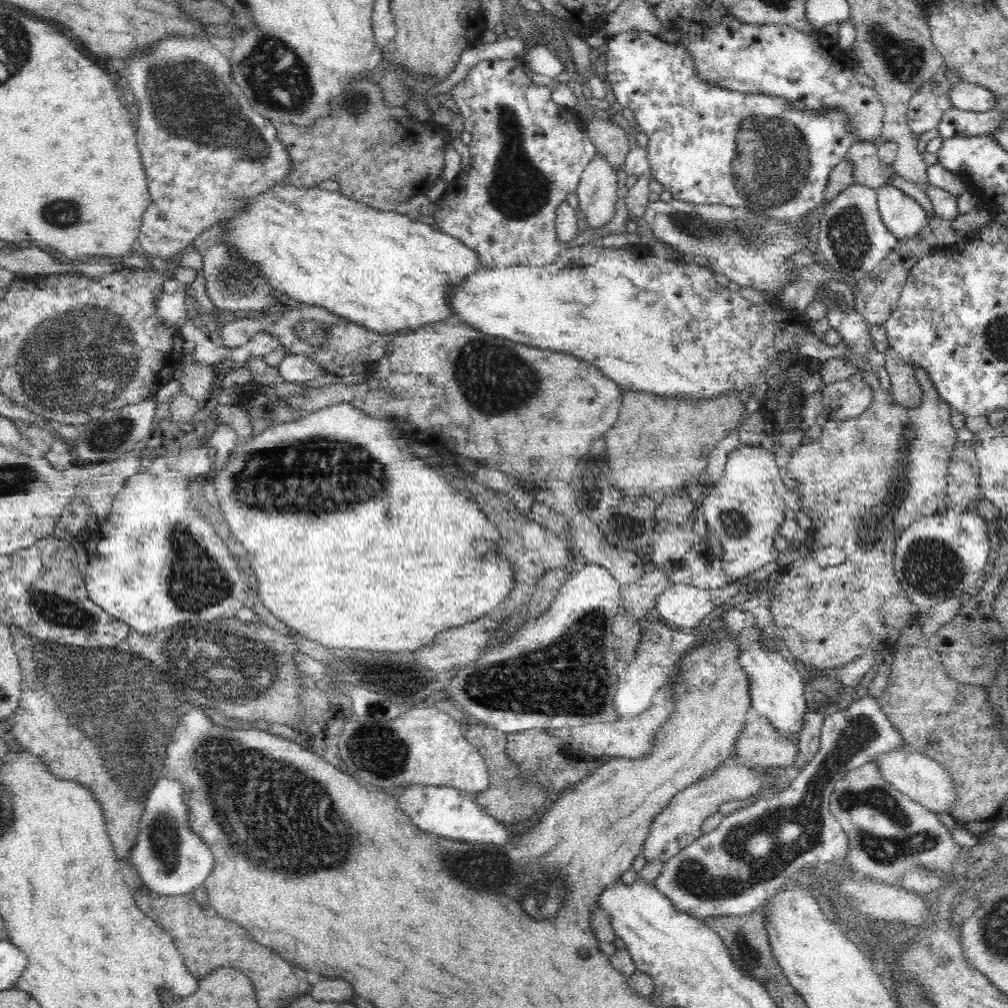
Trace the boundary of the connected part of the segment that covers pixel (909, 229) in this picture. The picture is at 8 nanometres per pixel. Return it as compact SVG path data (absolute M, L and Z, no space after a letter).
M885 185L877 193L878 208L888 230L897 239L918 235L928 220L925 209L909 194L894 186Z

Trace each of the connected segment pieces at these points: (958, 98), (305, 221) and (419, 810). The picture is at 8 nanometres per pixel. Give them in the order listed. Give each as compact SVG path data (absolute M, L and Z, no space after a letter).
M956 82L948 91L950 103L959 110L972 112L990 112L996 107L1000 99L983 87L966 82Z
M286 182L276 184L276 186L270 186L266 192L258 194L254 198L248 198L246 210L242 210L240 214L234 214L232 218L222 220L222 222L229 224L228 234L226 237L221 238L222 241L234 251L234 257L240 257L240 259L246 259L248 263L252 263L252 270L256 271L260 277L268 279L268 283L270 283L270 287L274 289L274 292L287 294L292 300L297 300L310 306L324 307L325 310L328 310L335 316L348 319L381 335L395 333L401 328L416 329L426 324L432 324L450 318L452 316L450 301L448 301L450 288L452 286L458 286L470 274L474 274L476 270L483 268L480 264L480 257L478 257L478 253L474 249L468 248L468 245L462 243L461 240L444 234L435 226L420 221L413 221L406 213L401 213L397 209L388 210L388 212L376 210L363 202L346 198L338 191L330 192L324 189L318 189L317 185L310 188L296 188L294 185Z
M409 784L395 791L398 808L407 814L414 825L428 834L439 835L452 841L498 844L508 843L514 835L506 829L506 823L490 816L484 807L478 805L475 793L452 788L422 784Z

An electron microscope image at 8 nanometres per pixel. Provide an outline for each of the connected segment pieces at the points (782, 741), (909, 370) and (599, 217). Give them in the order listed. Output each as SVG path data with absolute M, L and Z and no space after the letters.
M752 715L746 722L741 734L736 741L734 755L741 756L746 761L746 766L752 769L766 769L768 767L788 768L794 764L798 756L799 737L792 735L784 737L780 731L770 723L766 717Z
M888 347L884 353L885 368L891 380L890 391L894 400L899 404L900 409L910 409L920 406L922 402L922 389L918 379L916 379L915 370L910 363L900 358L900 355Z
M598 152L584 170L576 192L588 228L601 228L613 218L618 202L617 177L617 170Z

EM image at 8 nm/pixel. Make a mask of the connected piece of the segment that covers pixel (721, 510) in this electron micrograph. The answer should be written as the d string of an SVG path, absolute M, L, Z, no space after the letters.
M740 446L729 452L721 479L702 498L706 523L714 530L713 536L723 547L721 566L732 579L745 580L755 570L780 559L780 553L774 548L774 540L779 536L784 521L788 488L779 470L774 452L761 446Z

